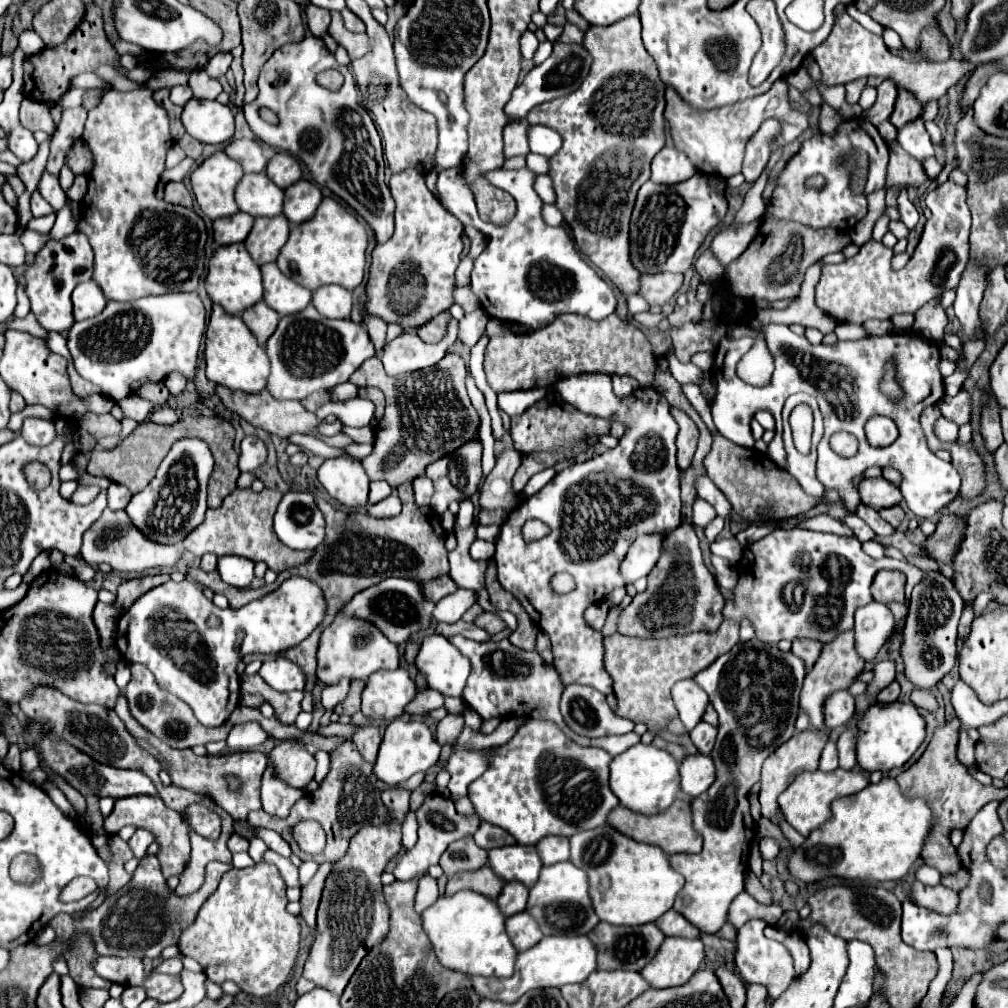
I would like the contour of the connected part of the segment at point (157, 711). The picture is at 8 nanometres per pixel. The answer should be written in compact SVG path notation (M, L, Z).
M131 664L131 682L125 688L125 698L129 702L131 716L143 728L147 728L151 734L161 738L171 748L193 748L197 744L205 746L209 742L219 742L219 740L225 740L231 730L229 722L225 722L223 726L217 726L217 728L205 728L203 724L199 724L197 718L193 716L193 710L177 696L161 690L157 686L153 674L147 668L143 668L141 664Z

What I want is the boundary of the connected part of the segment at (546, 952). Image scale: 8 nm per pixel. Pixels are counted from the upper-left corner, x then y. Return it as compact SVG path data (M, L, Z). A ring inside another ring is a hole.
M545 936L539 944L533 948L521 952L517 956L515 974L511 978L485 978L485 976L467 976L473 984L473 988L481 994L481 998L491 1000L503 1000L503 1002L515 1002L525 992L533 988L545 988L545 986L563 986L563 984L575 984L587 980L591 972L597 970L597 948L589 940L589 936Z

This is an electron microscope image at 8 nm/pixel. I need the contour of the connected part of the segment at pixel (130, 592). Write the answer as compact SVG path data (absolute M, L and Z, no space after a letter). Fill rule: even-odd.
M159 574L159 576L145 576L145 578L133 578L133 580L125 580L119 590L117 590L117 608L121 608L121 612L129 610L131 604L141 598L145 592L149 592L155 586L161 586L169 580L167 574Z

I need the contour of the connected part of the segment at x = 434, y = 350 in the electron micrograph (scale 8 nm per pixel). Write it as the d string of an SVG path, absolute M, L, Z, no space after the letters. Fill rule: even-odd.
M451 320L447 328L447 336L437 344L425 344L413 330L403 332L383 348L381 362L385 366L385 372L389 376L399 376L403 372L417 372L421 368L429 368L431 364L437 364L455 344L457 330L459 330L459 322Z

